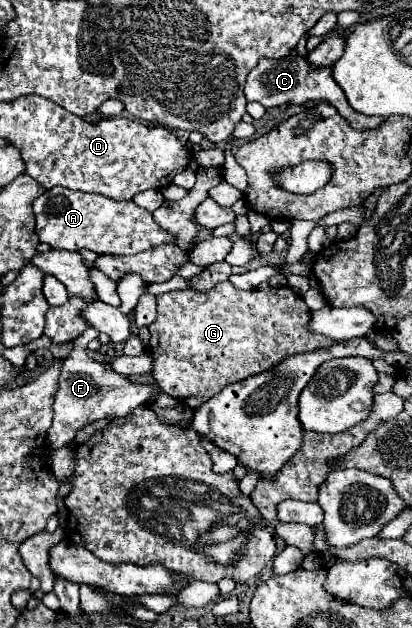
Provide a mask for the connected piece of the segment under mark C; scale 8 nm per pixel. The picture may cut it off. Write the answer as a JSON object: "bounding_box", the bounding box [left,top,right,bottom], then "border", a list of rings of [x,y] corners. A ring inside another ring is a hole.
{"bounding_box":[246,52,386,130],"border":[[[292,52],[288,58],[282,58],[282,60],[260,60],[258,66],[248,74],[248,80],[246,80],[246,100],[248,102],[260,102],[264,108],[282,106],[282,104],[290,104],[290,102],[304,104],[308,100],[328,102],[356,130],[372,130],[372,128],[380,126],[386,120],[386,118],[380,118],[380,116],[372,118],[372,116],[356,114],[356,110],[352,110],[348,106],[348,102],[344,98],[344,92],[340,90],[340,86],[332,78],[332,70],[310,68],[308,60],[300,58],[296,52]]]}

